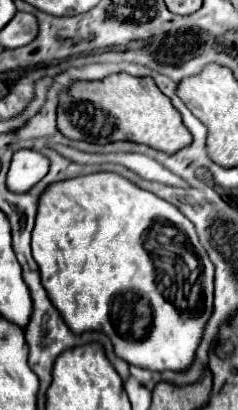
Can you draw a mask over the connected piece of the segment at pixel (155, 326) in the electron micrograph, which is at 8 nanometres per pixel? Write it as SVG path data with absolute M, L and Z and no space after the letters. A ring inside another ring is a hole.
M112 172L88 174L52 184L40 200L38 220L32 232L32 254L40 266L40 276L48 292L48 298L52 300L60 316L64 316L64 322L68 324L68 328L72 328L72 332L78 334L88 330L98 332L104 330L106 326L106 336L110 338L116 356L128 362L130 366L138 366L144 370L184 372L192 366L196 350L202 342L206 322L210 320L212 314L214 264L210 262L206 250L200 246L194 224L188 222L186 216L178 212L170 202L138 188L130 180ZM156 222L160 226L178 228L190 238L188 252L194 252L198 256L198 262L204 264L206 278L202 286L204 292L200 292L198 298L186 298L186 294L178 298L158 290L156 266L146 248L146 238Z

